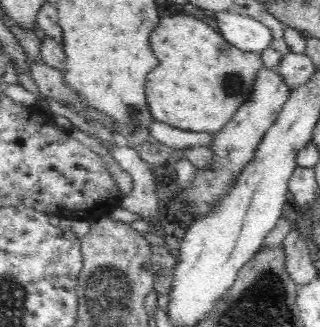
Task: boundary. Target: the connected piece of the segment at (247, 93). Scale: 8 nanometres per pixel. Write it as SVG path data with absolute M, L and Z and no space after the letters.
M166 16L160 20L158 28L150 36L150 46L158 58L158 66L148 74L146 94L152 108L152 114L158 122L170 124L180 130L188 130L194 134L208 132L218 134L244 106L244 102L252 96L254 78L258 70L262 70L264 60L260 54L240 50L226 42L220 32L214 32L208 24L188 18L188 16Z

